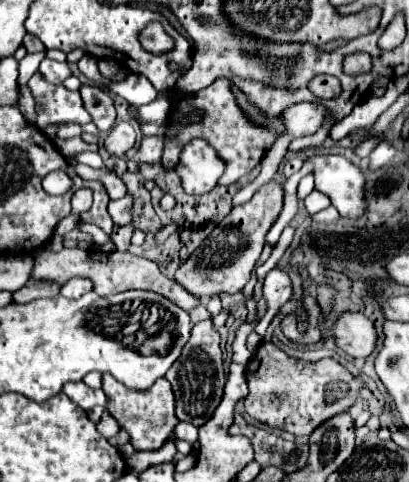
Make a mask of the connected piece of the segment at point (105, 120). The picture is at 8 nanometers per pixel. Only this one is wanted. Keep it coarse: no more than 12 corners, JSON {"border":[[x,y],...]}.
{"border":[[83,84],[83,106],[103,132],[115,122],[115,108],[101,86]]}

